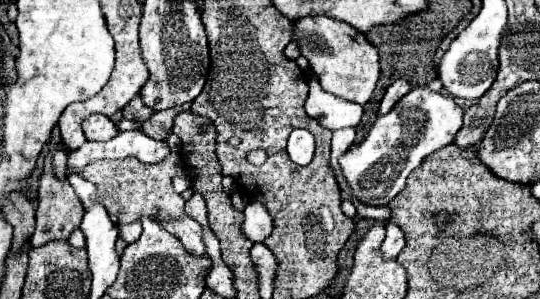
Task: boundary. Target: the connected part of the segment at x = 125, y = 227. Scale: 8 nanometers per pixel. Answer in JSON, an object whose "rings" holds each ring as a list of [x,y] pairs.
{"rings":[[[138,220],[138,222],[130,222],[130,224],[122,224],[122,226],[118,226],[118,228],[120,228],[122,240],[126,240],[128,244],[130,244],[130,242],[136,242],[136,240],[140,238],[140,234],[142,234],[142,224],[140,224],[140,220]]]}

